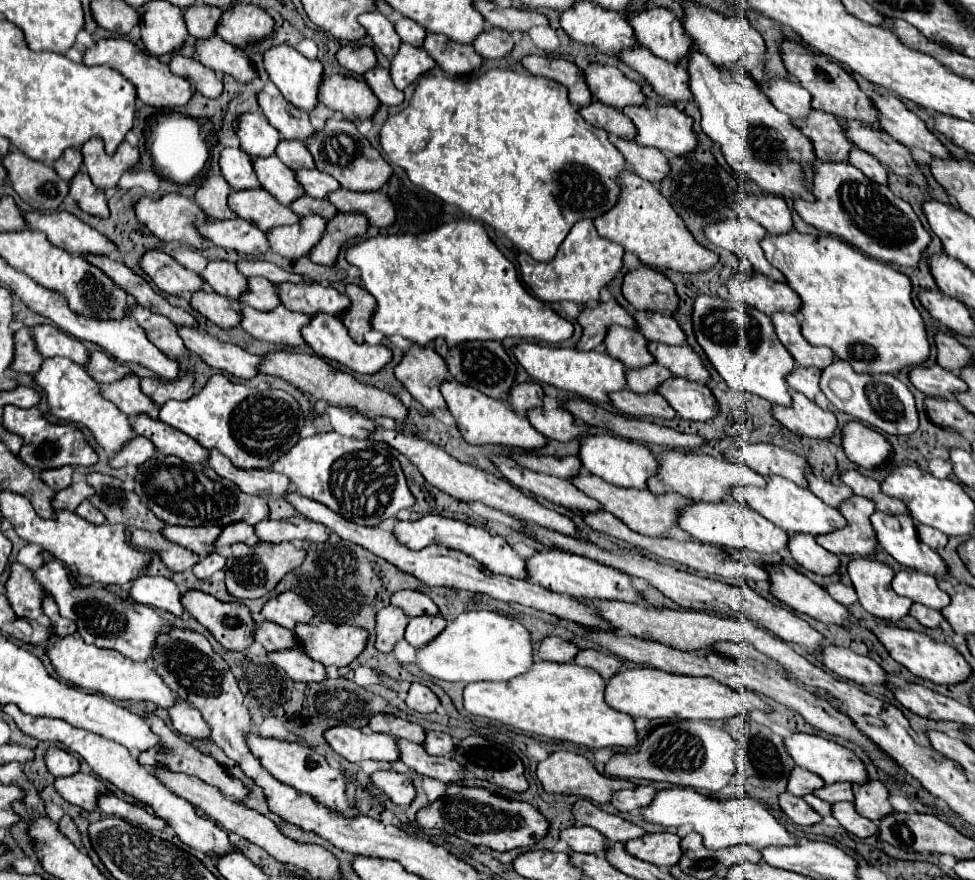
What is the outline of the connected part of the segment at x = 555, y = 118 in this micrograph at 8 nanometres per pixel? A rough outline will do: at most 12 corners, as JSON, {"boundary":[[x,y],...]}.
{"boundary":[[423,75],[381,147],[551,261],[625,159],[551,79]]}

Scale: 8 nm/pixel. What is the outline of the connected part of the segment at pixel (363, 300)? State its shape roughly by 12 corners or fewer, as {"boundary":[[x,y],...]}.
{"boundary":[[347,285],[351,307],[343,315],[349,335],[365,343],[375,299],[359,285]]}

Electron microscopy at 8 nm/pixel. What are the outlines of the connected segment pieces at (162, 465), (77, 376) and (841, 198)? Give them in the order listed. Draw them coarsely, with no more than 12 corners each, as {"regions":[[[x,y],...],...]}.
{"regions":[[[153,455],[135,495],[167,525],[255,525],[263,497]],[[43,359],[33,381],[49,413],[105,451],[135,437],[83,365]],[[815,161],[805,223],[873,259],[919,265],[913,207],[849,163]]]}

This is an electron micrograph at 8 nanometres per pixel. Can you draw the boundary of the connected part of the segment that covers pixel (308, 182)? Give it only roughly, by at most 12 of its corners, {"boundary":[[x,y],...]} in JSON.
{"boundary":[[319,169],[297,171],[297,181],[313,199],[339,189],[331,175]]}

